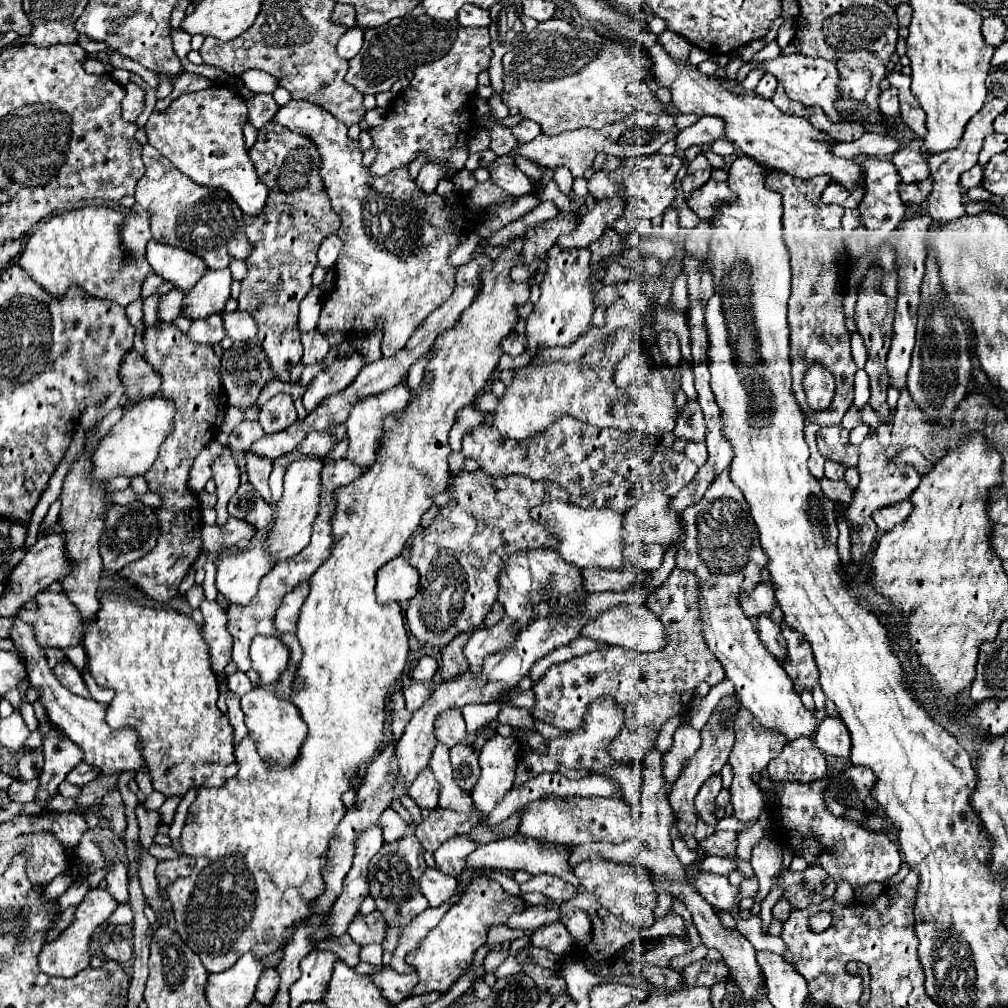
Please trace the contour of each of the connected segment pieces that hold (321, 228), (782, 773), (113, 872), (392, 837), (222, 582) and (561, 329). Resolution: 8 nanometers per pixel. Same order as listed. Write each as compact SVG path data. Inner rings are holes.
M267 123L267 127L259 129L257 143L249 149L249 157L255 165L255 171L259 179L267 185L269 197L259 215L243 215L245 221L245 233L251 243L251 255L245 259L247 275L241 281L241 295L239 295L239 311L247 311L257 327L259 327L259 339L261 345L271 359L271 369L275 371L273 377L279 377L283 371L291 371L303 357L303 345L301 345L301 331L297 327L297 315L299 315L299 303L301 299L311 291L311 273L317 267L317 249L319 243L327 237L337 233L341 219L331 209L329 197L325 193L323 181L319 177L319 153L301 135L295 135L287 131L285 127L279 127L277 123Z
M799 737L783 747L779 757L769 763L767 771L769 779L775 785L783 785L789 781L811 783L825 775L827 763L823 753L809 737Z
M115 859L111 861L109 865L109 871L105 875L105 881L107 881L107 891L119 901L119 903L127 903L129 901L129 881L127 881L127 867Z
M391 807L381 813L379 825L381 825L381 829L383 829L383 839L385 839L387 843L393 843L393 841L401 839L403 831L405 831L405 827L407 827L407 823L405 823L405 821L399 817L399 813L395 813Z
M259 533L245 551L239 551L239 553L233 553L233 555L227 555L223 557L219 563L217 563L217 591L229 601L229 603L235 603L235 605L249 605L249 601L257 595L257 587L259 587L259 581L263 575L267 575L267 571L271 569L271 559L267 559L267 551L263 551L263 543L267 543L265 539L265 533Z
M555 245L549 251L549 267L541 283L541 299L535 303L533 313L527 317L527 349L537 347L569 347L591 327L593 317L593 291L589 287L591 275L589 249L561 249Z

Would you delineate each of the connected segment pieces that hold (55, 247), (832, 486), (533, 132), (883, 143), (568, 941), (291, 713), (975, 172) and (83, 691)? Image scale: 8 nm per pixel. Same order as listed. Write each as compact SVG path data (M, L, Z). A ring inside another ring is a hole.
M83 207L45 219L31 233L19 257L19 267L57 299L65 297L71 285L77 285L95 299L109 299L127 307L141 297L141 285L151 267L145 257L131 259L123 251L119 237L123 219L123 213L111 207Z
M821 479L821 489L823 489L823 495L829 497L831 501L845 501L849 503L851 497L853 497L853 491L849 489L849 485L845 481L831 481L831 479Z
M523 119L519 125L511 127L511 133L515 135L515 139L519 139L519 143L527 143L527 141L535 139L541 133L541 129L539 129L539 125L535 121Z
M865 133L861 139L851 141L851 143L837 143L831 153L837 157L845 159L855 159L857 155L867 155L867 157L889 157L901 147L899 139L891 135L875 135L875 133Z
M555 921L555 923L535 931L531 935L531 945L547 949L547 951L551 951L555 955L565 955L573 945L573 937L569 935L569 931L567 931L567 927L563 923Z
M255 687L247 695L241 697L241 707L245 713L245 725L249 729L249 737L257 745L257 753L269 767L289 767L297 761L299 749L307 735L307 725L303 723L299 709L291 701L283 701L275 697L271 691L263 687Z
M975 165L973 169L969 169L969 171L965 171L965 173L961 175L961 185L963 185L965 189L979 187L981 181L983 181L983 167L981 167L981 165Z
M61 661L59 665L53 667L53 673L59 679L59 683L63 687L67 687L71 693L75 693L79 697L87 697L87 687L83 685L83 677L81 677L79 669L73 663Z

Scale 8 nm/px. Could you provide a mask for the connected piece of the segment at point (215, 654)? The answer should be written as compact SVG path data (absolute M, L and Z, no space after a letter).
M203 601L201 613L205 619L203 639L209 647L209 659L215 673L221 673L231 661L231 635L227 633L227 609L217 601Z

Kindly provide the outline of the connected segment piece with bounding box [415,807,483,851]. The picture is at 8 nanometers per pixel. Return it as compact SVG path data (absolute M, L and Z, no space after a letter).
M437 807L417 825L415 835L421 841L423 849L437 851L443 841L459 833L469 833L471 827L475 827L481 819L483 815L477 809L473 809L471 815L465 815Z

